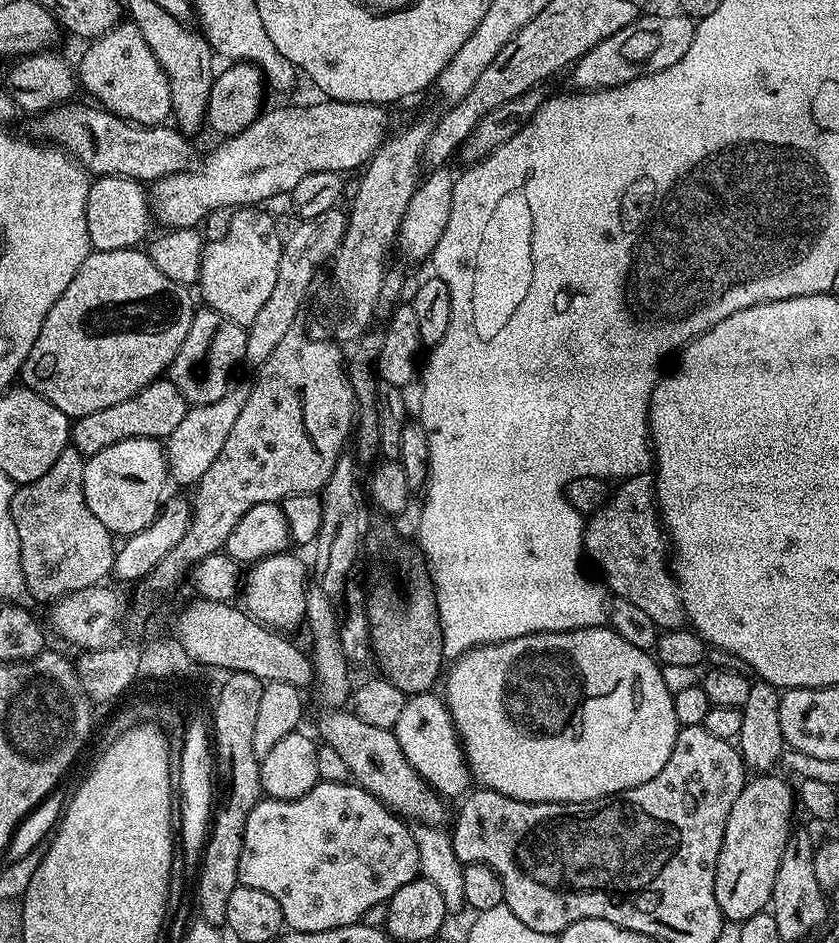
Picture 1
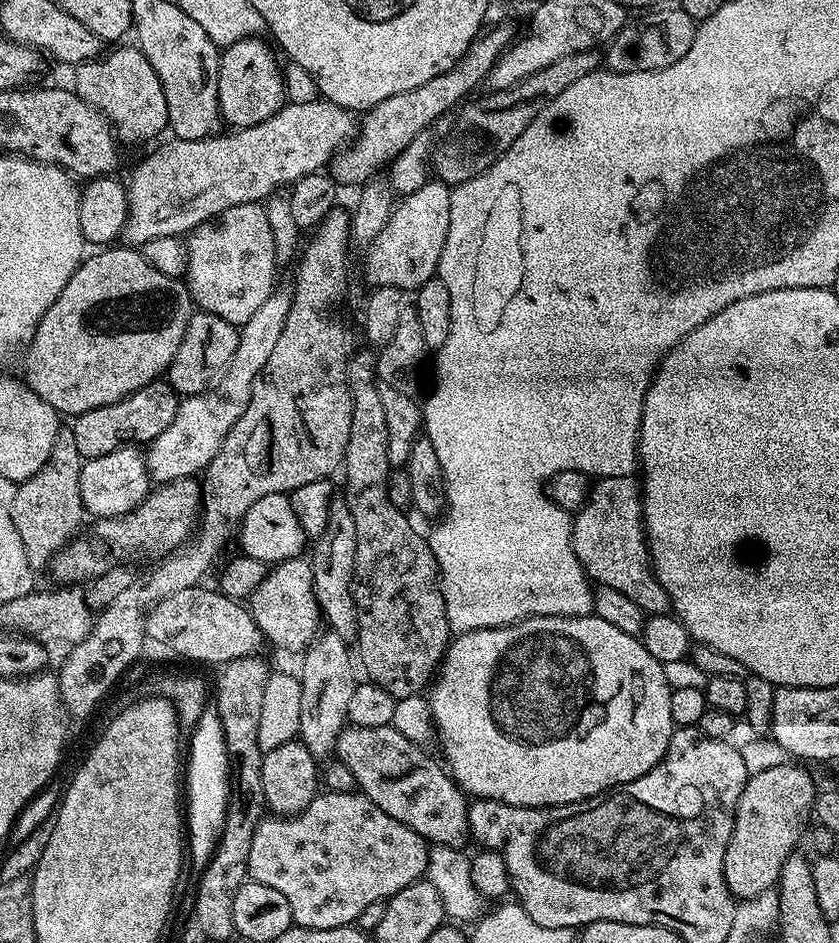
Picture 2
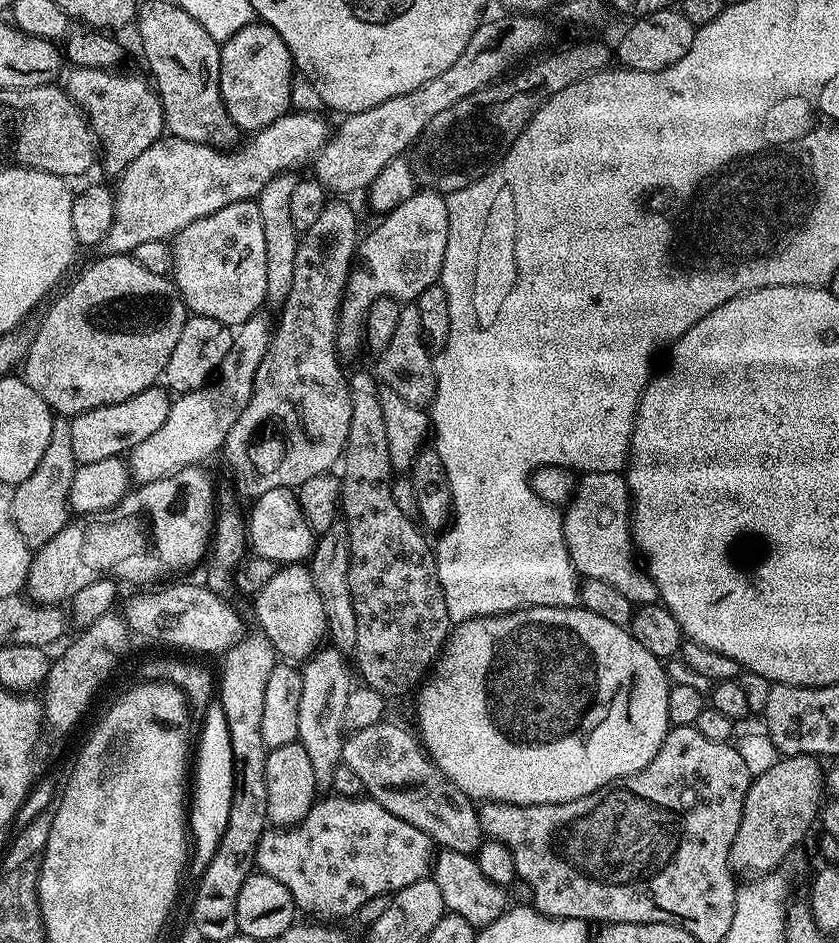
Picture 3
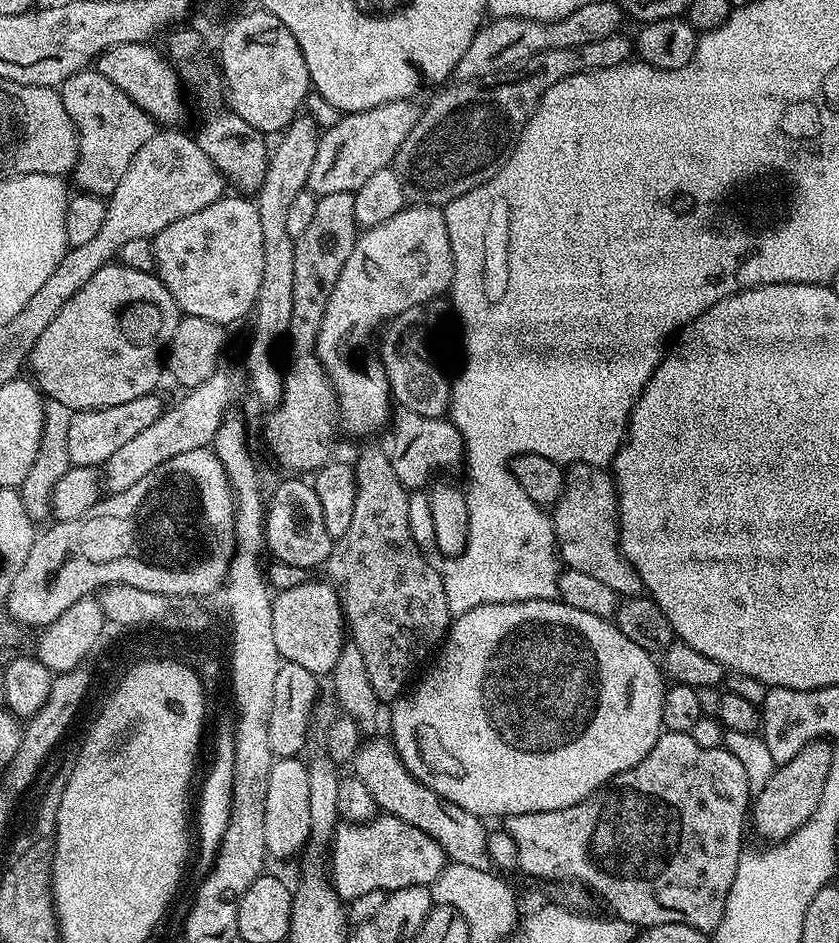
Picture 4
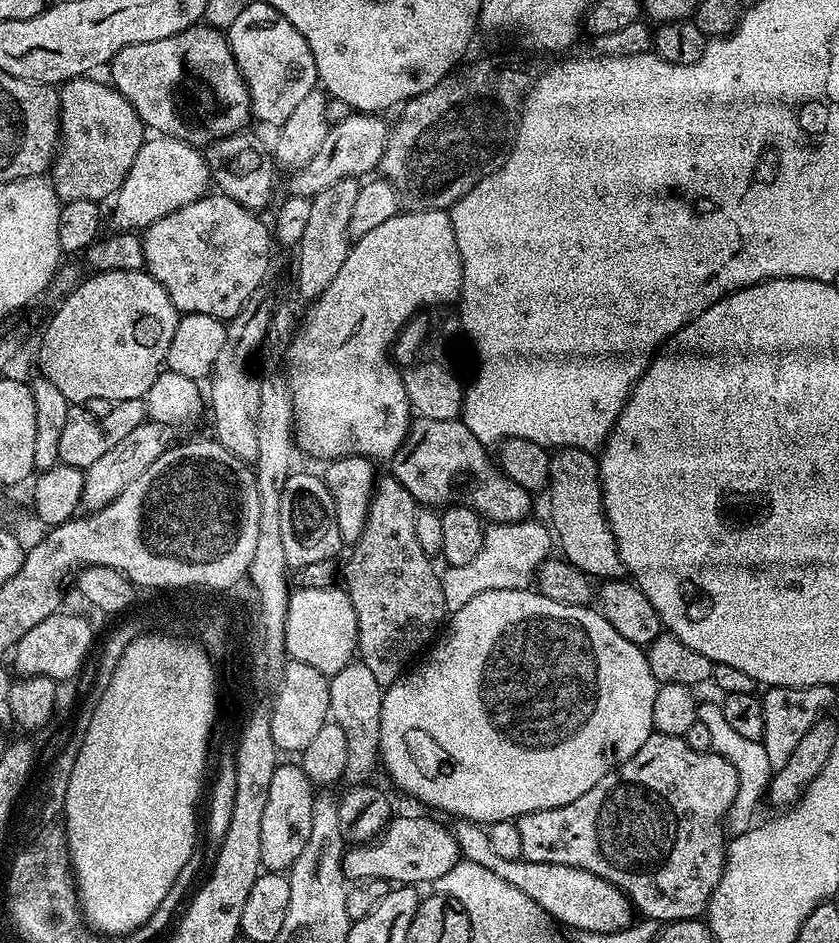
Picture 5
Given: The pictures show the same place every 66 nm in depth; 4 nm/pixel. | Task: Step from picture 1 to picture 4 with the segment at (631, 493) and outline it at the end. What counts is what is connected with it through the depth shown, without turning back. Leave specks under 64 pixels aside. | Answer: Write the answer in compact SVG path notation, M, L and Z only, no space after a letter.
M588 464L571 465L564 478L564 493L550 515L556 531L558 555L567 567L600 579L620 598L635 597L644 592L638 570L620 548L616 482L607 471L591 468Z

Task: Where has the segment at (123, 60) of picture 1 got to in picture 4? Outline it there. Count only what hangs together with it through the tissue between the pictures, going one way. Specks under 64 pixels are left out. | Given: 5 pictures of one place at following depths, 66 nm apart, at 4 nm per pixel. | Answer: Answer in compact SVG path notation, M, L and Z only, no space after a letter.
M98 71L76 72L58 85L62 106L76 125L80 153L76 159L74 177L77 189L105 198L122 182L122 174L130 170L130 162L146 142L150 142L154 121L128 97L110 78Z

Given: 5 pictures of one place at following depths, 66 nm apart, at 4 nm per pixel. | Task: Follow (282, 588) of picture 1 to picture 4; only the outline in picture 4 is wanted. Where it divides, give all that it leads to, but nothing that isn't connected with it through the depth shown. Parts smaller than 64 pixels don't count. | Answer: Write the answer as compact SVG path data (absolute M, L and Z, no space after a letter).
M305 582L277 591L272 601L272 625L281 661L306 666L317 674L331 673L346 643L342 600L337 589L335 592L328 584Z

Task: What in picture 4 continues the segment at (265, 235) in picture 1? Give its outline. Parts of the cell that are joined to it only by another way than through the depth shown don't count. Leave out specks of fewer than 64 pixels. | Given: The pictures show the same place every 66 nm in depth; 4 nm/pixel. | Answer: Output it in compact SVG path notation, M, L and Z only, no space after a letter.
M225 194L198 210L198 214L186 214L186 218L170 222L170 226L152 240L152 249L156 259L155 275L160 277L166 290L170 290L183 315L210 318L210 322L231 326L255 309L258 286L262 286L262 222L255 199L244 194Z

